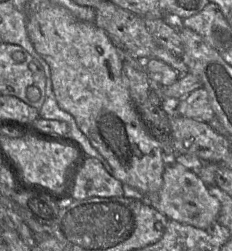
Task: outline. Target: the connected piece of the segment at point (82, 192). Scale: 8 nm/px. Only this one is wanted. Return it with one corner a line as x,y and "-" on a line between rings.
88,157
76,177
72,199
120,197
124,193
122,184
118,179
108,174
97,159

